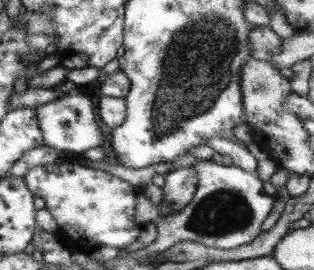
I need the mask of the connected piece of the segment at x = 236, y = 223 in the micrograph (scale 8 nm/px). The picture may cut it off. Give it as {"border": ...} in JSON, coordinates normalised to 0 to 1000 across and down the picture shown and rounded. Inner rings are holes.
{"border":[[[637,593],[605,615],[627,656],[621,715],[608,744],[551,804],[522,807],[452,722],[449,689],[417,685],[430,715],[430,785],[424,819],[436,833],[490,826],[500,874],[487,893],[487,926],[519,933],[564,896],[646,900],[659,919],[729,926],[799,896],[831,863],[828,837],[854,800],[873,730],[844,719],[825,656],[742,615],[688,607],[675,593]]]}

